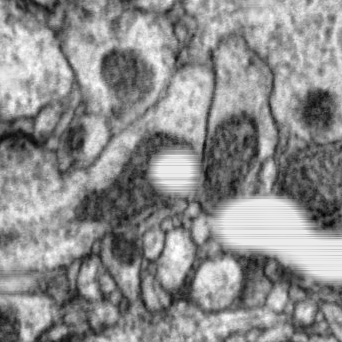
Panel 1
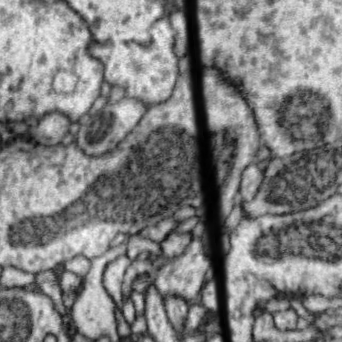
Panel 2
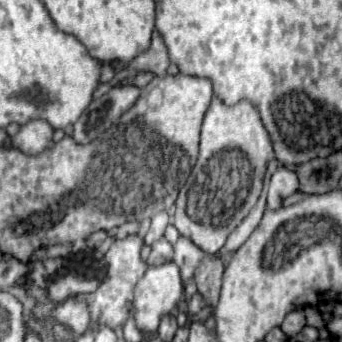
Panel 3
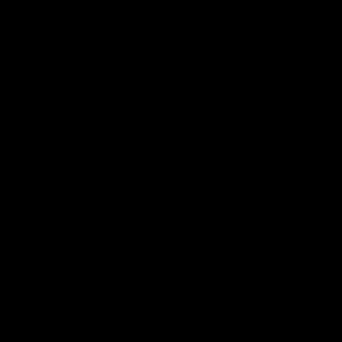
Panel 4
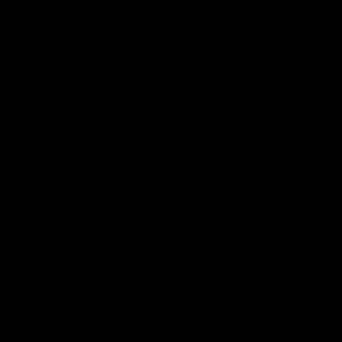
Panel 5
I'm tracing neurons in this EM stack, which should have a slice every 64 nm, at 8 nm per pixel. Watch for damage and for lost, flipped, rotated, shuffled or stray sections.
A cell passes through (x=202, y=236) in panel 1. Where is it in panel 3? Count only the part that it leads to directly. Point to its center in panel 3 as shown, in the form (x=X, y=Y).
(x=188, y=255)

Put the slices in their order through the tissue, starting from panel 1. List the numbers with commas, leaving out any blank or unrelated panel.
1, 2, 3

